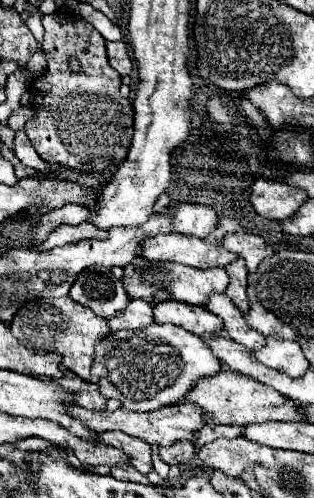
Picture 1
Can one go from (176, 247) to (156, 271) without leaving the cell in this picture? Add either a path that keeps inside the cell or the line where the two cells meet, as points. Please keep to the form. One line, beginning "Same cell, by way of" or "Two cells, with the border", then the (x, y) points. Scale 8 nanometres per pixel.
Two cells, with the border (140, 256), (150, 262), (173, 262), (199, 269), (225, 268)

